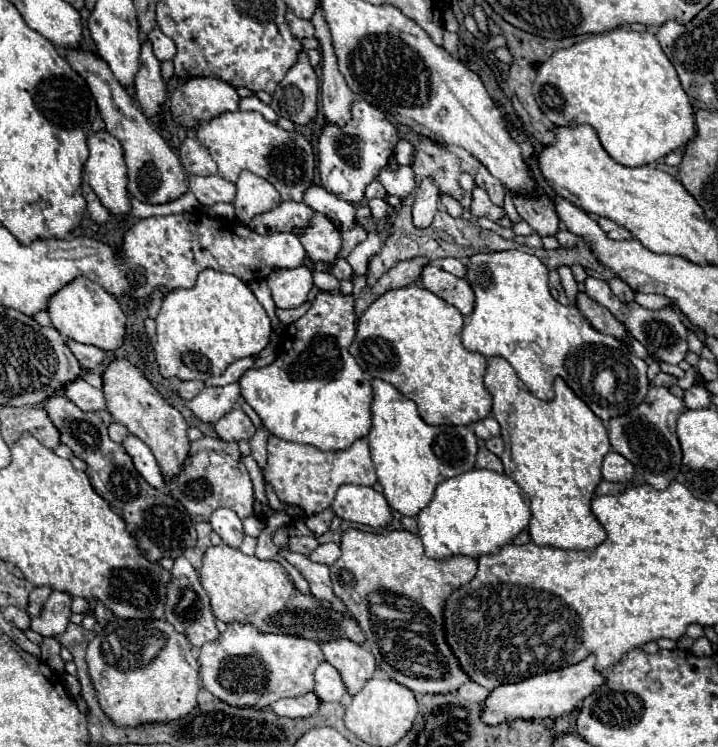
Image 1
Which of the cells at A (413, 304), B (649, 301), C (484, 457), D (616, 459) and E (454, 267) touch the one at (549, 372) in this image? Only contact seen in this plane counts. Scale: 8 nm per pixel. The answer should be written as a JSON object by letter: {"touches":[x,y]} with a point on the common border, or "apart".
{"A":{"touches":[465,347]},"B":"apart","C":"apart","D":"apart","E":{"touches":[465,269]}}

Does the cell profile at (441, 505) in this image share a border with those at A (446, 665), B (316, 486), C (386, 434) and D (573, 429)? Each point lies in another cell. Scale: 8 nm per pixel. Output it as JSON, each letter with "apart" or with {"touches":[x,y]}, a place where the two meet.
{"A":{"touches":[445,557]},"B":"apart","C":{"touches":[440,483]},"D":{"touches":[526,495]}}

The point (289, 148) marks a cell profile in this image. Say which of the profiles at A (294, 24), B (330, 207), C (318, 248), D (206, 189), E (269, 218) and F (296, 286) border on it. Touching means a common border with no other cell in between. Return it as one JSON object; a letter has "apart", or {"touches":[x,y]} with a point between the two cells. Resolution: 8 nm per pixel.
{"A":"apart","B":{"touches":[306,189]},"C":"apart","D":{"touches":[225,179]},"E":{"touches":[292,200]},"F":"apart"}

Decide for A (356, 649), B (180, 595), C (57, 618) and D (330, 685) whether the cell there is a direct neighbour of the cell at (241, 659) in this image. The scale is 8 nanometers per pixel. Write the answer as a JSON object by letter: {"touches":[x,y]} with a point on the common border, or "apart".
{"A":{"touches":[322,652]},"B":{"touches":[209,641]},"C":"apart","D":{"touches":[313,675]}}

